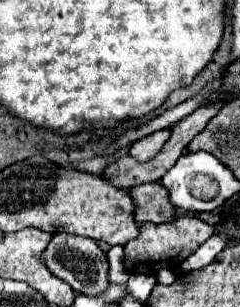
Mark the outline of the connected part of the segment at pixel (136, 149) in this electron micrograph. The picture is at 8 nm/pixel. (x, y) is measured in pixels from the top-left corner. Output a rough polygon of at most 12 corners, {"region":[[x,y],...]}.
{"region":[[169,129],[139,139],[129,147],[137,161],[149,161],[171,135]]}

